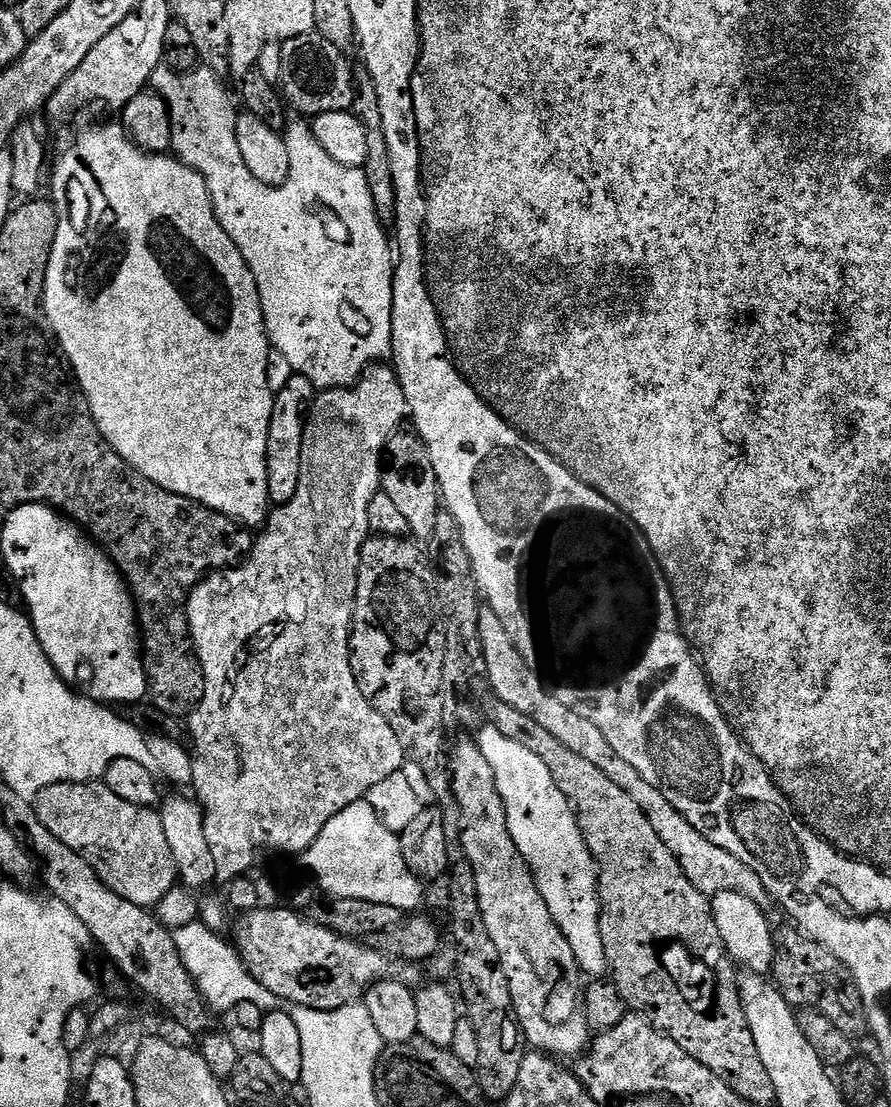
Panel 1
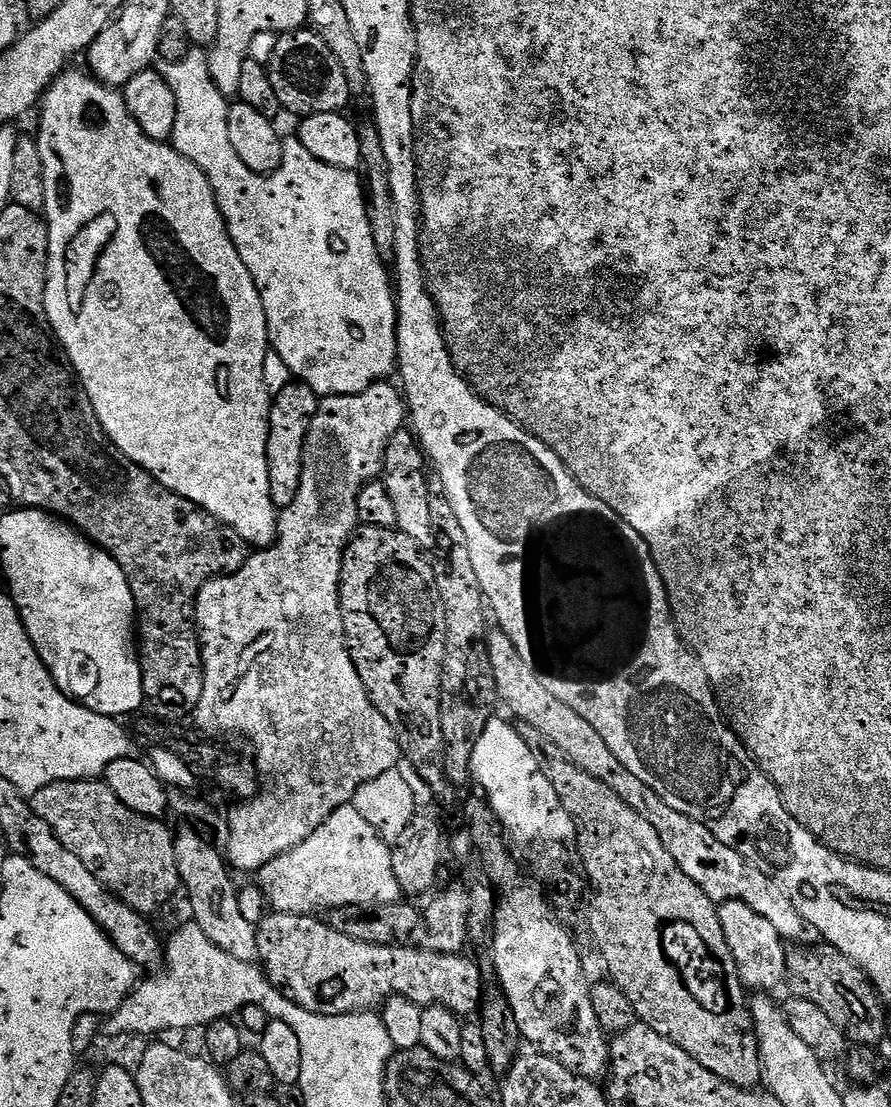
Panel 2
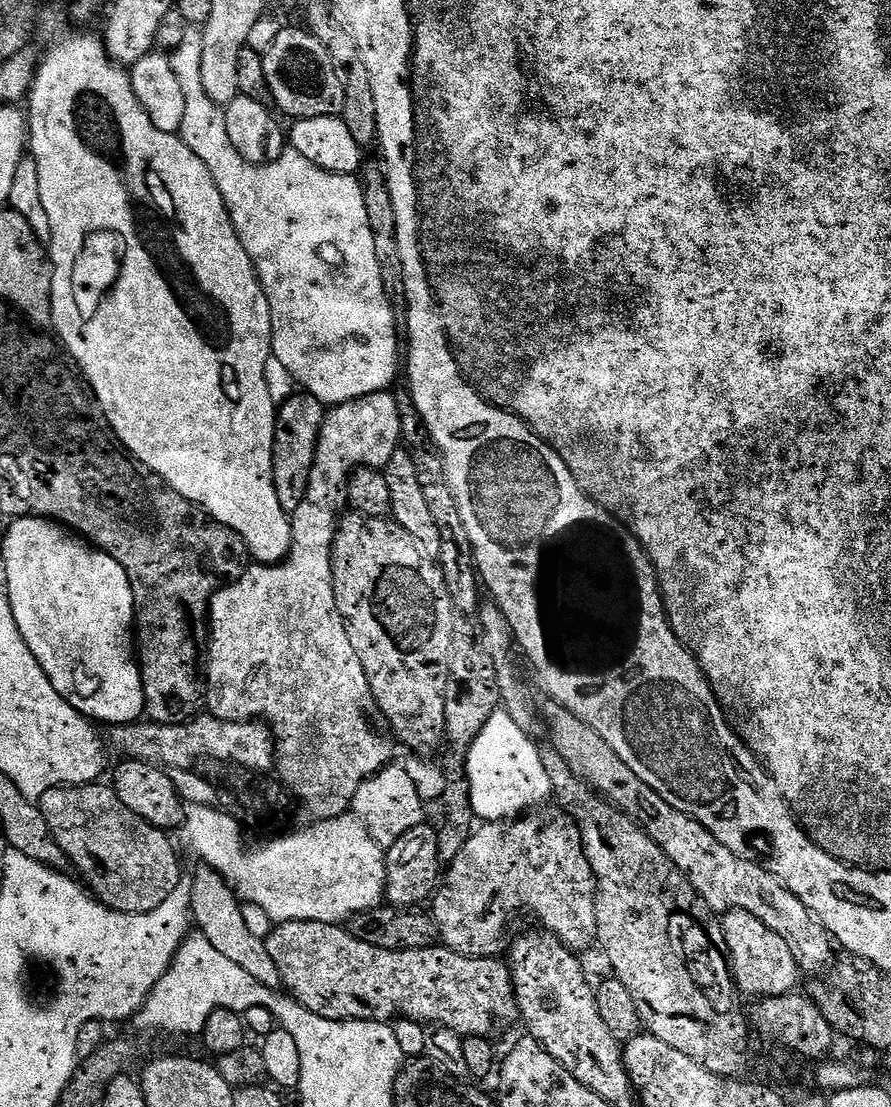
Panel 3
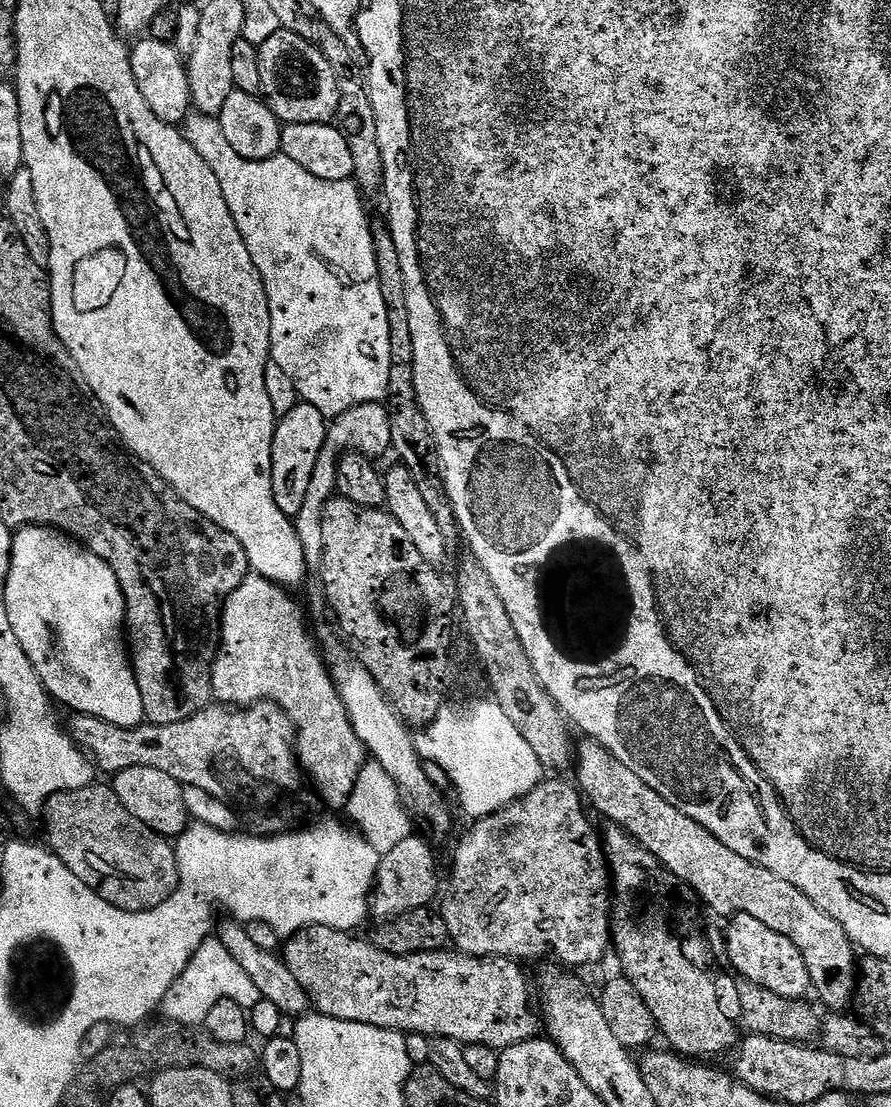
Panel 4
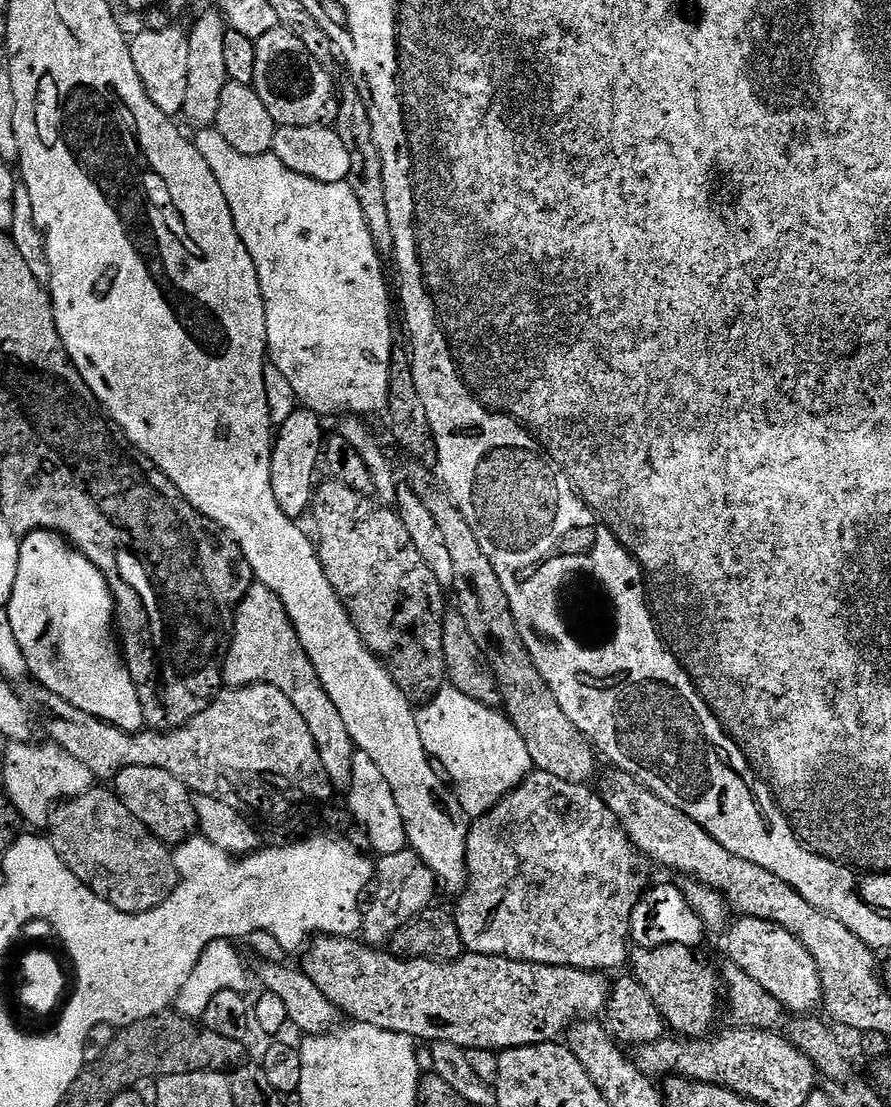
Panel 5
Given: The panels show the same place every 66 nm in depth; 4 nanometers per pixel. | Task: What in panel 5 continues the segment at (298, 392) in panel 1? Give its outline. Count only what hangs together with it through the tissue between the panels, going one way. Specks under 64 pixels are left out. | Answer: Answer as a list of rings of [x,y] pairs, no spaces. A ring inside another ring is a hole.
[[[297,407],[297,412],[292,412],[284,421],[279,421],[274,432],[274,443],[272,446],[272,485],[274,486],[274,499],[277,500],[282,514],[290,519],[299,521],[303,512],[307,513],[312,506],[312,494],[314,485],[317,483],[316,467],[321,467],[322,453],[326,443],[326,431],[322,425],[321,417],[317,416],[309,408]]]

